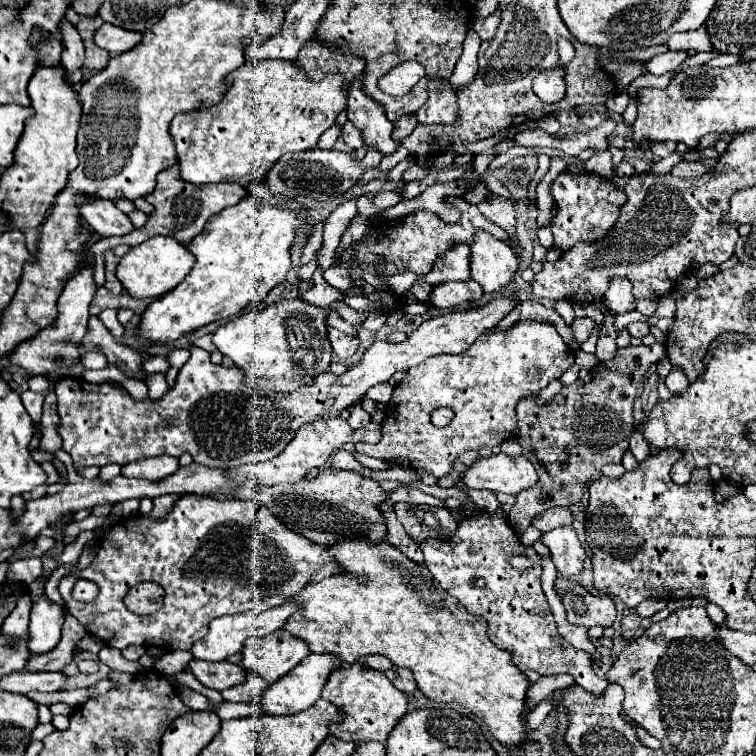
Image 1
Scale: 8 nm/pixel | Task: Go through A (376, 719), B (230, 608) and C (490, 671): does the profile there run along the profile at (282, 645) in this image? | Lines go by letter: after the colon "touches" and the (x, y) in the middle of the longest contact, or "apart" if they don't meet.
A: apart
B: apart
C: touches (298, 637)

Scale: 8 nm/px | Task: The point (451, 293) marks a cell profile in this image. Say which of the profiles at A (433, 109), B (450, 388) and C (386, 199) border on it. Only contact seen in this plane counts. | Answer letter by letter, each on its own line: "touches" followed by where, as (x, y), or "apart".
A: apart
B: apart
C: apart

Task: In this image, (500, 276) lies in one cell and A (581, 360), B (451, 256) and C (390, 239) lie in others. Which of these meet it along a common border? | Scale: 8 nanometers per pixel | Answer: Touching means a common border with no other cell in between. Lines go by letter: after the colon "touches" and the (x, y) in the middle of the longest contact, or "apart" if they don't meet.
A: apart
B: touches (468, 261)
C: touches (488, 231)

